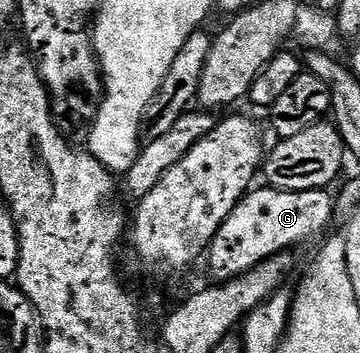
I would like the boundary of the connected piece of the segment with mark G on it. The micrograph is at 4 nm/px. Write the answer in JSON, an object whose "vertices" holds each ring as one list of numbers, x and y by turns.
{"vertices":[[268,186,254,187,242,196,241,201,222,222,221,229,207,249,209,272,214,281,242,276,256,264,272,256,288,253,289,248,317,236,324,230,329,218,335,214,335,200,324,188,315,190,279,190]]}

